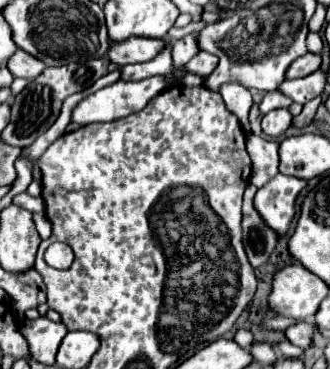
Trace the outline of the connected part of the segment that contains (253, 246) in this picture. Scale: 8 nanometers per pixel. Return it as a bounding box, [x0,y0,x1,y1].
[242,185,278,267]

